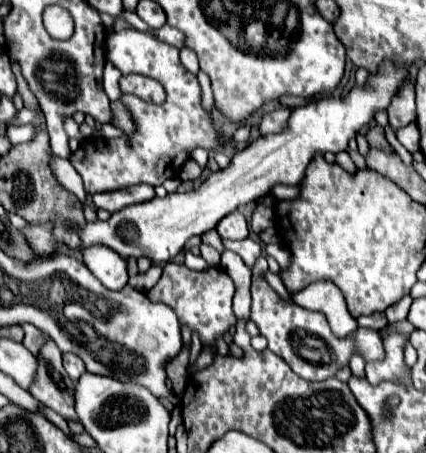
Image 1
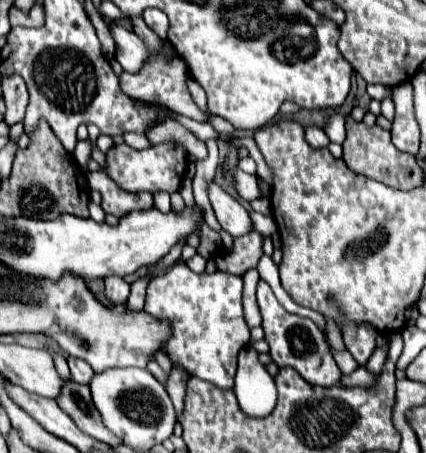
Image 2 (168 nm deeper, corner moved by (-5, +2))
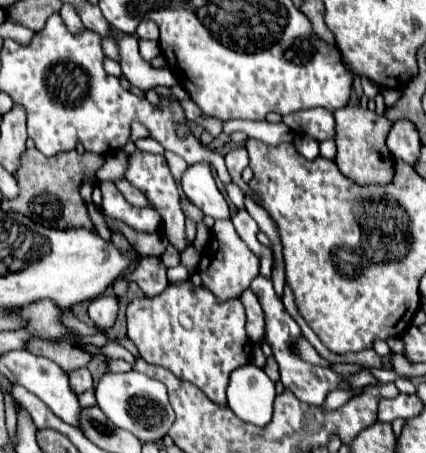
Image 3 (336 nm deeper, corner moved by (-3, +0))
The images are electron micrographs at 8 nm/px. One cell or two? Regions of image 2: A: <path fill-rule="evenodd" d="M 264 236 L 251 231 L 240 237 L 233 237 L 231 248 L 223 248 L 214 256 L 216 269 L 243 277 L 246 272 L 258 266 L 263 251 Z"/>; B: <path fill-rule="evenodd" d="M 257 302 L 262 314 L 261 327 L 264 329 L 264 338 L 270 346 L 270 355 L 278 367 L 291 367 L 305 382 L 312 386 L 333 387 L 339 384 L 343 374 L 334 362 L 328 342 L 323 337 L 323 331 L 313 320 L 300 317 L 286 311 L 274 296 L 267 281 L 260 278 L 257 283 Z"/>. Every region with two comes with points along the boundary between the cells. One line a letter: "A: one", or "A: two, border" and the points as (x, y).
A: one
B: one

